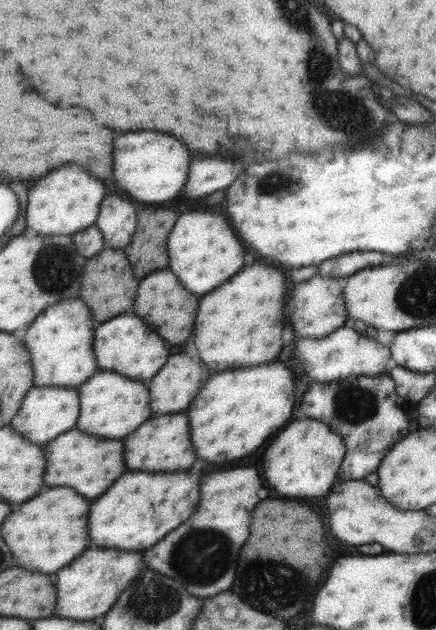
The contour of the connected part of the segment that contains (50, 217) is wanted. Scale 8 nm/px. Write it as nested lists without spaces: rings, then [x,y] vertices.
[[[60,166],[58,170],[46,174],[28,194],[26,222],[28,228],[42,236],[60,236],[86,230],[96,224],[100,207],[107,195],[102,180],[90,176],[80,166]]]

